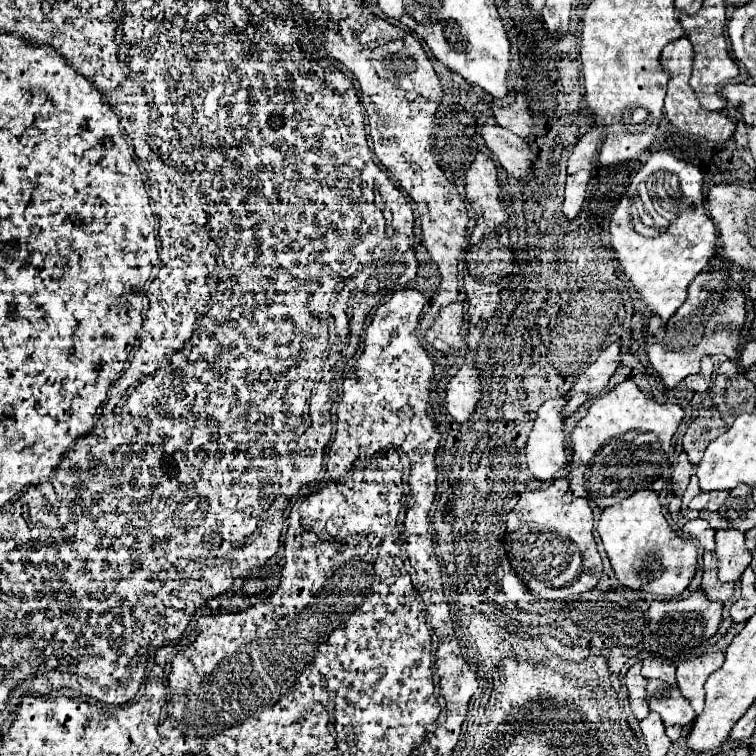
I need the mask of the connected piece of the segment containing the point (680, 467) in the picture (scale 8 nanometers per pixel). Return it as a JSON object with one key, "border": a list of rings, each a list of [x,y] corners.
{"border":[[[680,454],[674,476],[672,476],[672,490],[674,490],[676,496],[684,494],[684,490],[686,490],[686,486],[690,482],[690,476],[692,476],[692,464],[690,464],[686,454]]]}

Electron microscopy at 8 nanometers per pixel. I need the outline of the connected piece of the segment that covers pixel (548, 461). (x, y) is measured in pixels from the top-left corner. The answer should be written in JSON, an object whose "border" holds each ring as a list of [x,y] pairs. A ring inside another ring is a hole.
{"border":[[[564,396],[542,404],[538,410],[538,418],[534,420],[534,426],[526,440],[526,466],[528,466],[528,472],[540,482],[550,480],[566,464],[566,444],[564,444],[564,426],[562,426],[564,418],[560,414],[564,404],[566,404]]]}

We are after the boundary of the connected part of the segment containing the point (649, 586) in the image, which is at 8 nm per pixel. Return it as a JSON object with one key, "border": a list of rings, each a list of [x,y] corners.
{"border":[[[638,490],[624,502],[604,508],[600,514],[598,536],[606,548],[616,578],[632,590],[658,592],[658,596],[674,598],[688,588],[696,574],[696,546],[680,538],[668,526],[654,490]]]}

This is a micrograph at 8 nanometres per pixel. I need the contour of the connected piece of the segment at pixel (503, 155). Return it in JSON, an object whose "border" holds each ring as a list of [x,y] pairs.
{"border":[[[484,124],[480,128],[480,134],[486,142],[486,148],[492,152],[494,160],[516,180],[528,180],[530,166],[534,162],[534,156],[526,144],[524,138],[496,126],[496,124]]]}

